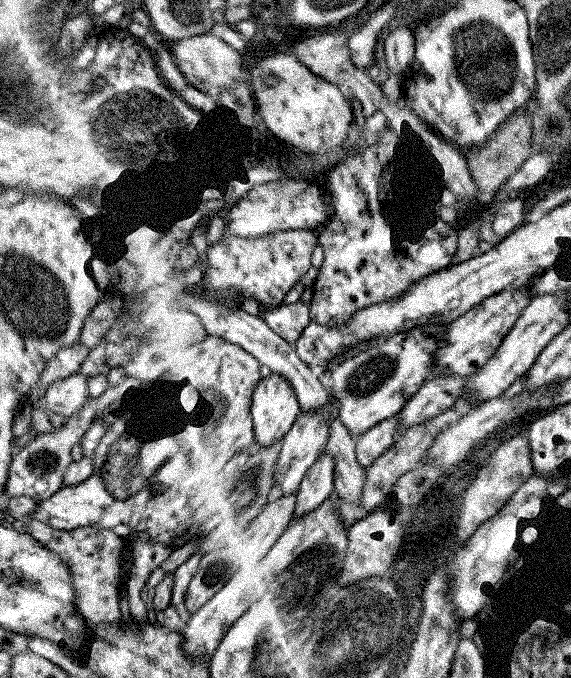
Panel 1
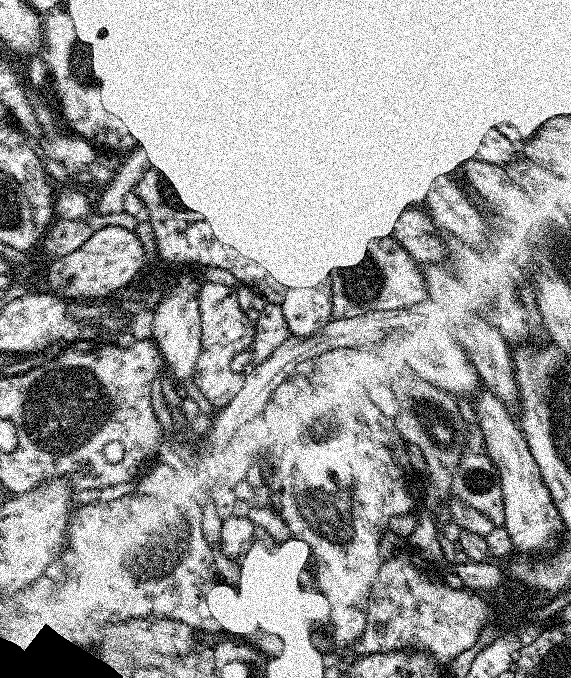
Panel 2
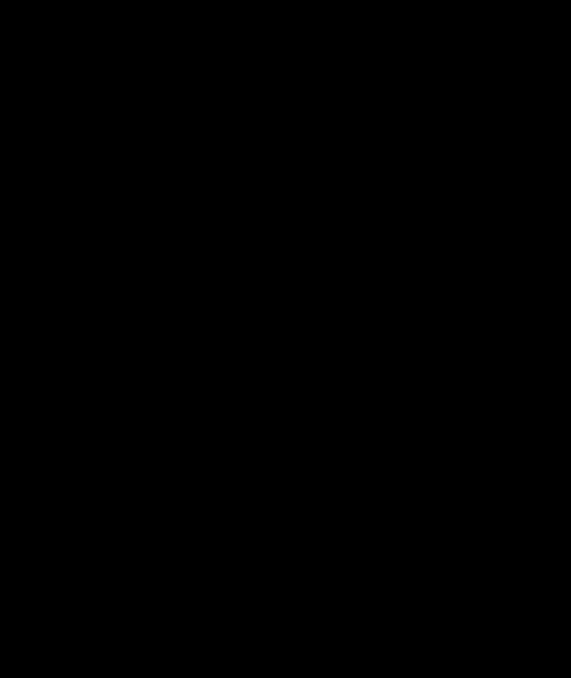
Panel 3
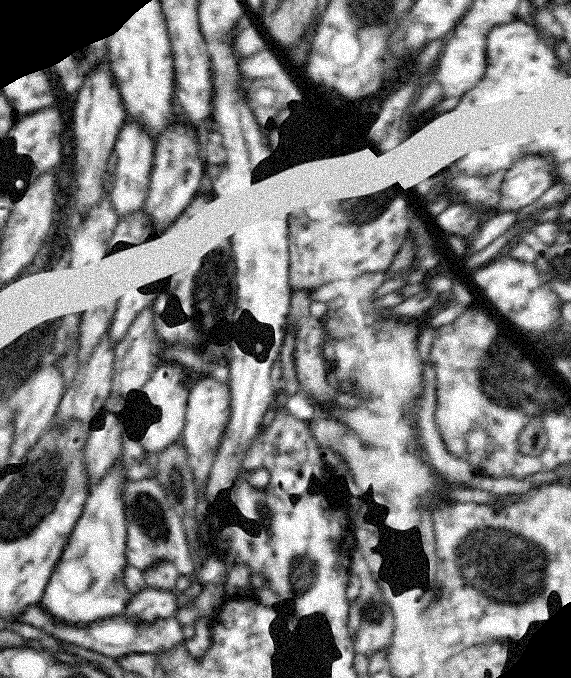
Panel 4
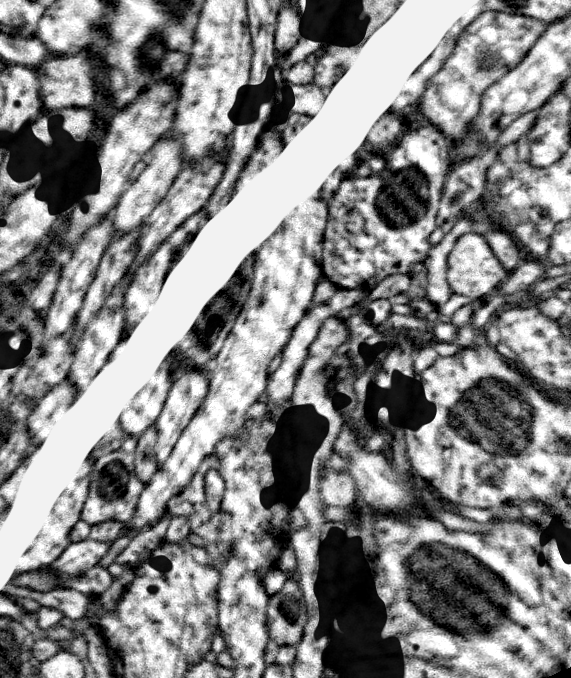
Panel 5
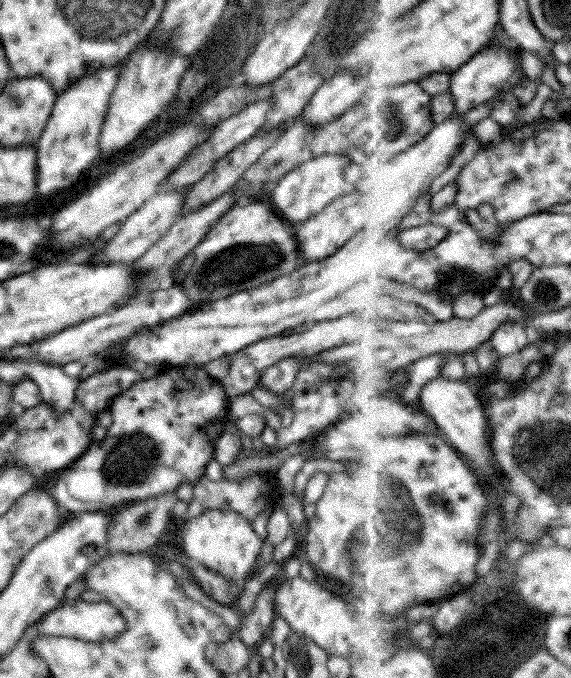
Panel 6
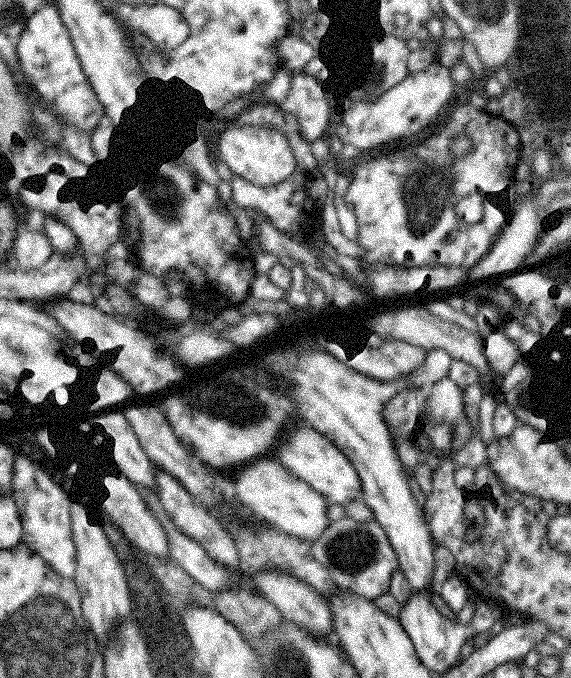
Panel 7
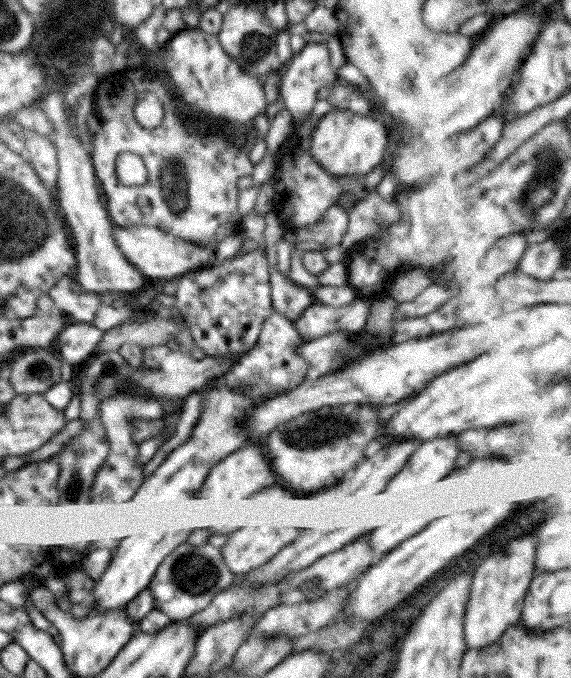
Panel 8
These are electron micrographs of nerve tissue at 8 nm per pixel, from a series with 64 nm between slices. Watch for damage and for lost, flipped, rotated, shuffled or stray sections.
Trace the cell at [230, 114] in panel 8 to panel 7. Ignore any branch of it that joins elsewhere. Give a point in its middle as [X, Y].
[404, 110]

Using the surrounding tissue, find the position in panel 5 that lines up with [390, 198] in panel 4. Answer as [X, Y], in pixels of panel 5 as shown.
[421, 218]

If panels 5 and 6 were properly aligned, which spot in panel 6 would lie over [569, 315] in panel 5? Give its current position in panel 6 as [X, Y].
[285, 651]

